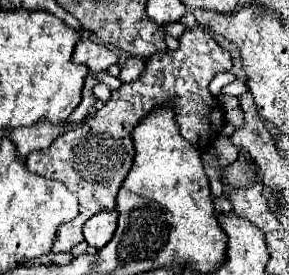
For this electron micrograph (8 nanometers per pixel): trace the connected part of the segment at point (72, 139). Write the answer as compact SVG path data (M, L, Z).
M200 27L186 29L180 37L180 47L174 53L152 55L146 61L146 69L142 71L142 75L136 81L122 83L116 91L112 91L110 101L96 113L94 119L86 121L78 129L64 133L48 149L34 151L34 155L26 159L26 167L30 169L30 173L46 171L48 179L64 183L70 191L76 191L76 197L80 199L80 213L72 223L64 223L64 227L60 227L58 239L52 249L54 253L70 251L74 245L84 241L82 225L94 213L114 211L114 199L134 161L134 143L130 133L156 107L156 99L160 99L160 105L172 105L180 135L184 135L184 139L192 147L196 147L198 151L206 151L214 145L226 119L218 99L210 93L208 83L218 71L230 69L230 53L224 51L212 39L212 35L208 35Z

